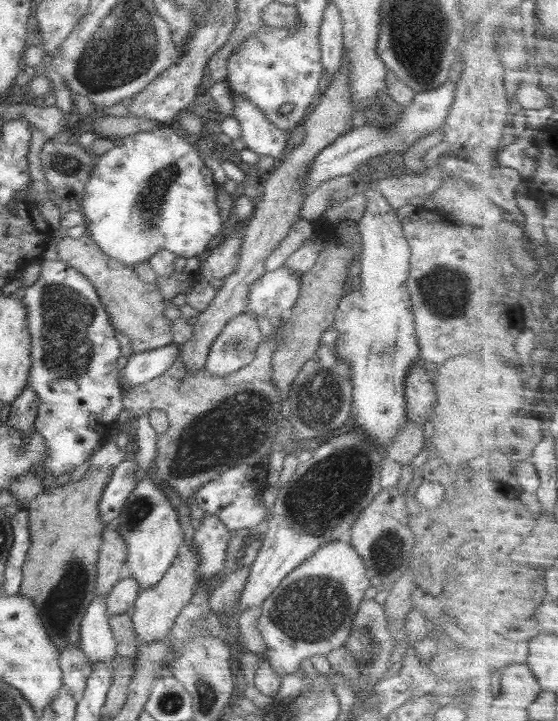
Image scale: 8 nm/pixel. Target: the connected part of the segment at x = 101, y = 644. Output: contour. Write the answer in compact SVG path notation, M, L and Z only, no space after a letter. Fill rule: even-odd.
M95 596L81 621L80 645L92 664L111 665L117 653L117 644L112 636L104 596Z

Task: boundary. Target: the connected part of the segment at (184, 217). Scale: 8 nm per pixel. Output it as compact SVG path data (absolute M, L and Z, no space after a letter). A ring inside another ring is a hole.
M157 126L154 130L137 132L134 135L121 138L121 142L116 144L112 150L106 152L103 156L96 157L93 171L85 186L85 191L78 202L85 219L86 234L89 234L92 240L108 256L134 268L137 267L138 263L147 261L155 252L162 249L173 252L177 257L183 256L186 259L192 258L192 256L199 256L204 250L207 250L206 246L210 244L210 240L214 240L218 233L222 231L222 218L220 218L220 210L218 205L216 205L217 187L218 185L212 177L212 171L205 166L205 162L202 161L199 153L193 148L190 139L180 136L174 129Z

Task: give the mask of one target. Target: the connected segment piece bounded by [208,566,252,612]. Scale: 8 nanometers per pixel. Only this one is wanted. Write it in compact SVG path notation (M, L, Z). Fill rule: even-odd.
M252 566L240 567L231 573L224 575L222 583L216 585L216 589L208 599L209 610L219 612L222 609L234 608L238 601L239 593L246 585Z

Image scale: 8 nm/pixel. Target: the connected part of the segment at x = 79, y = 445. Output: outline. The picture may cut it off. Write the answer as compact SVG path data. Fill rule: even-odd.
M42 259L41 265L38 279L21 292L31 336L31 368L27 384L34 389L39 400L34 428L43 436L47 446L42 465L55 480L66 480L76 466L92 457L98 442L104 444L118 434L114 421L122 412L124 390L119 385L117 361L122 355L115 337L118 331L88 278L60 259Z

